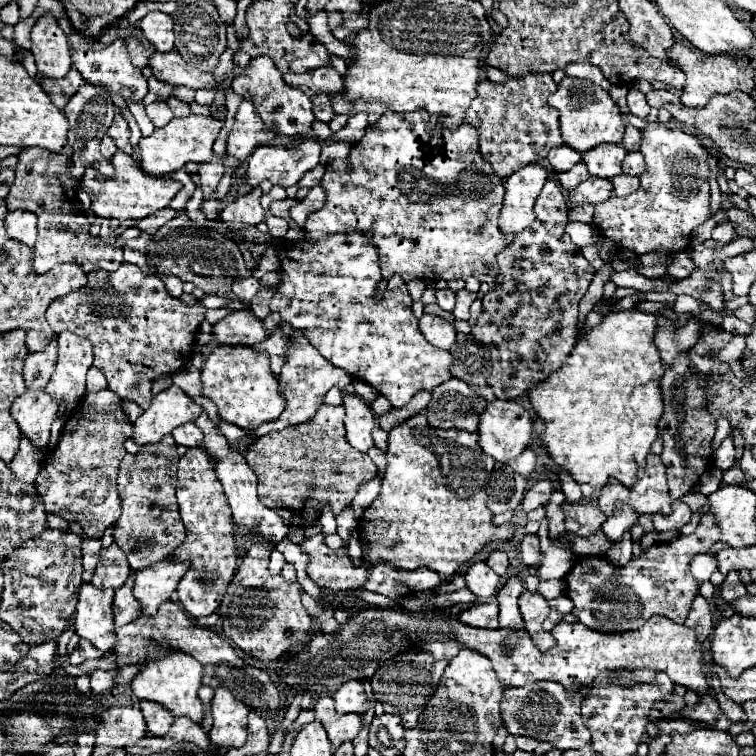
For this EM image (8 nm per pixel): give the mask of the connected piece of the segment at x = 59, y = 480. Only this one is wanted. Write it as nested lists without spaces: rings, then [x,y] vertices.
[[[108,388],[96,393],[87,392],[84,400],[68,414],[58,446],[46,456],[46,460],[42,462],[42,470],[34,482],[46,506],[46,514],[60,516],[66,522],[78,522],[88,538],[100,538],[104,530],[112,526],[120,516],[116,476],[118,476],[118,464],[126,456],[124,442],[130,436],[132,436],[132,422],[120,408],[120,398]]]

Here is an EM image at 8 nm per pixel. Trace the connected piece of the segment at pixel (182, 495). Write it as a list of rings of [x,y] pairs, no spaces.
[[[190,448],[178,462],[176,472],[176,498],[180,506],[180,516],[186,526],[186,540],[176,548],[174,560],[190,560],[190,572],[178,584],[178,600],[182,608],[194,616],[212,614],[224,594],[232,576],[236,572],[238,554],[234,542],[234,522],[230,518],[230,508],[224,500],[222,484],[214,474],[212,458],[202,448]]]

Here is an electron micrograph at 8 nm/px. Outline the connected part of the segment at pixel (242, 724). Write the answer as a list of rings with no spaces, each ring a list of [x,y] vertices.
[[[216,688],[212,698],[214,724],[210,728],[210,744],[218,748],[242,746],[246,742],[246,716],[248,708],[234,698],[226,688]]]

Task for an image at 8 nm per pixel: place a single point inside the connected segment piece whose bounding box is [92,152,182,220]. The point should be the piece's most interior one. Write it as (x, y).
(134, 195)

